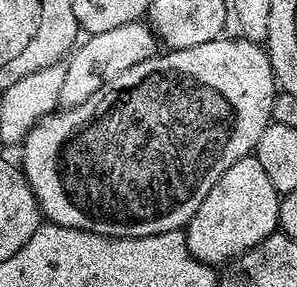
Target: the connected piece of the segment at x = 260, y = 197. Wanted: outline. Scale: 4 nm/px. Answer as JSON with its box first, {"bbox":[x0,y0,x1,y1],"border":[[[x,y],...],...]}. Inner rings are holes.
{"bbox":[184,155,280,267],"border":[[[256,155],[239,158],[227,167],[227,171],[223,171],[184,230],[191,255],[196,261],[214,267],[232,261],[240,253],[246,253],[272,233],[278,232],[280,206],[277,188],[271,179],[267,179],[267,171],[263,171]]]}

